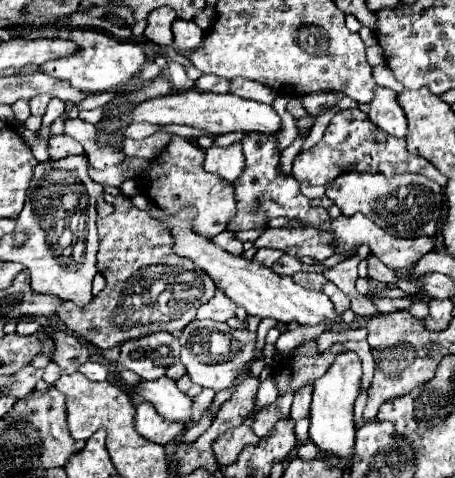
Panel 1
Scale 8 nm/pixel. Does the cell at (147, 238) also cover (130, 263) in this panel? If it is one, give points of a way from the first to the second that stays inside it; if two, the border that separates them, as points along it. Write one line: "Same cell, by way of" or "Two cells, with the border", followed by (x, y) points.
Same cell, by way of (136, 265)

